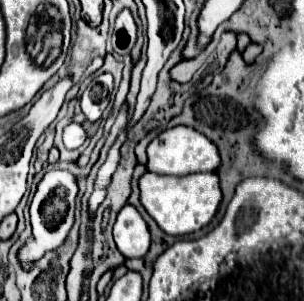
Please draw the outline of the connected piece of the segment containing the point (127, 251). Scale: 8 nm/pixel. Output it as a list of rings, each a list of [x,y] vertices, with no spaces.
[[[125,205],[117,213],[117,221],[113,225],[113,237],[117,249],[123,257],[143,257],[151,245],[151,235],[147,223],[137,213],[133,205]]]

